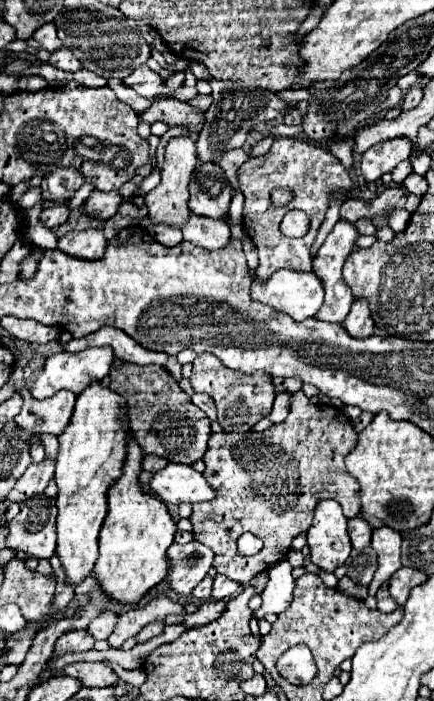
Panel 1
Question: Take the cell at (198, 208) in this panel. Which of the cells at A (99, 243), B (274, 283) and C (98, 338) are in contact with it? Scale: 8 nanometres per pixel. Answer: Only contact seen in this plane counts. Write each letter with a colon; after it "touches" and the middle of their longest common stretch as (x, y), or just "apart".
A: apart
B: apart
C: apart

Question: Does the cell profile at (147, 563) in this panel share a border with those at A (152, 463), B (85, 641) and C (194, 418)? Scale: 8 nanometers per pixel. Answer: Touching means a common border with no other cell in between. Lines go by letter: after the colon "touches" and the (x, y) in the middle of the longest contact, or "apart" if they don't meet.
A: touches (139, 463)
B: apart
C: touches (136, 444)

